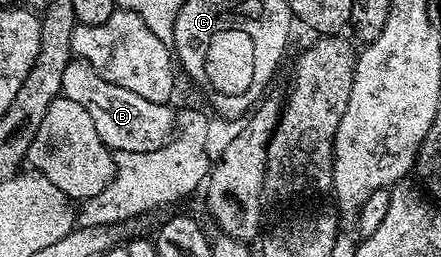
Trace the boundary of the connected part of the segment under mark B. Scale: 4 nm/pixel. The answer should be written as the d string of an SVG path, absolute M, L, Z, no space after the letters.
M72 58L71 64L65 69L65 77L61 77L61 85L61 95L77 101L93 117L94 128L101 141L115 153L149 153L161 149L176 133L177 111L171 103L145 101L145 97L129 89L121 89L121 85L105 81L105 77L101 77L101 73L83 59Z

